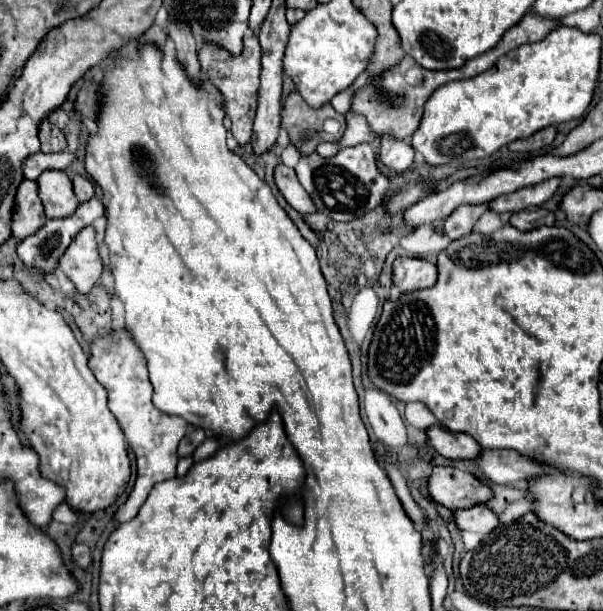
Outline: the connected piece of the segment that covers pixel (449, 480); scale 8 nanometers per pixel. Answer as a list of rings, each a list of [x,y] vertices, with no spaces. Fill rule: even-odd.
[[[435,467],[429,477],[429,493],[433,501],[453,511],[487,503],[493,497],[489,485],[457,467]]]

